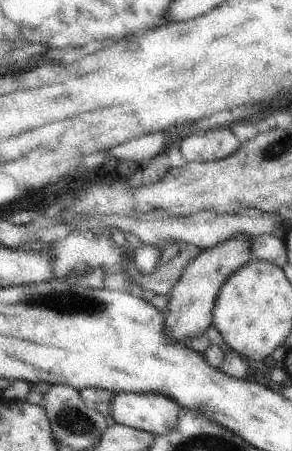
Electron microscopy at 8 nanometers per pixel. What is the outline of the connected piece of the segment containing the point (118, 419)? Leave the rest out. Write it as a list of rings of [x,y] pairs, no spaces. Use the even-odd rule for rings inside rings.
[[[117,394],[110,403],[110,415],[118,425],[157,435],[172,431],[183,414],[178,403],[164,395]]]

